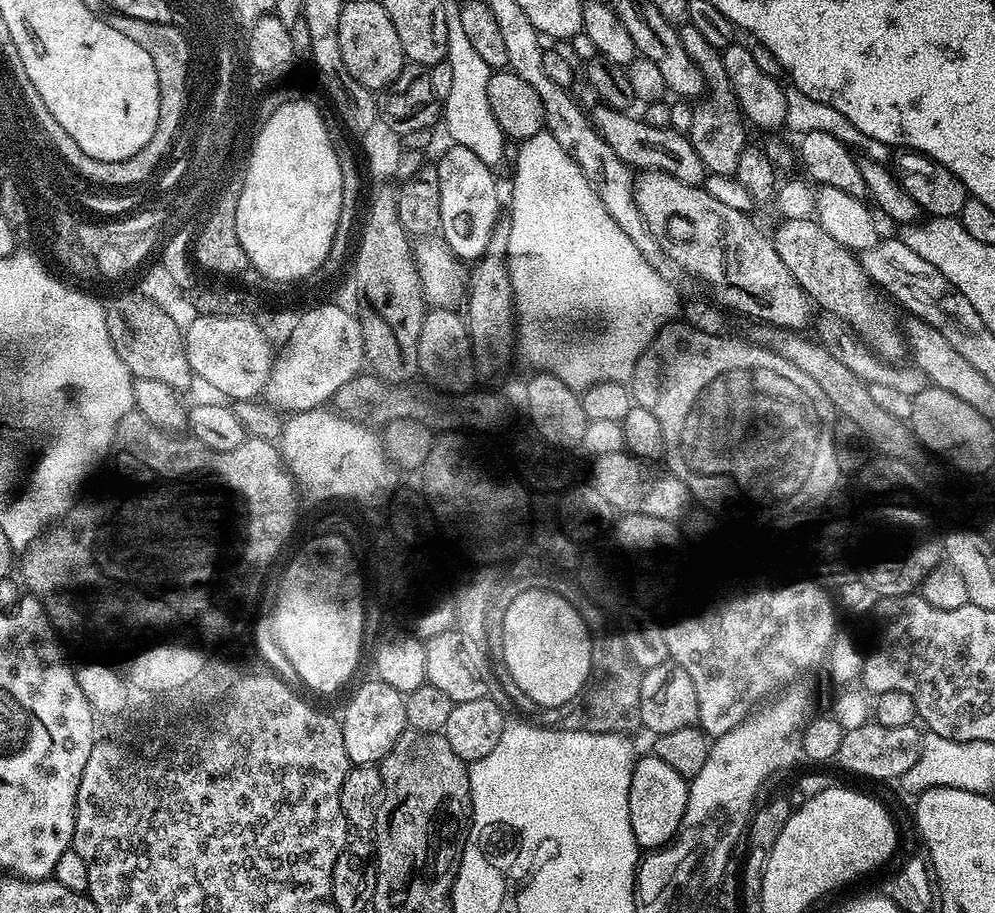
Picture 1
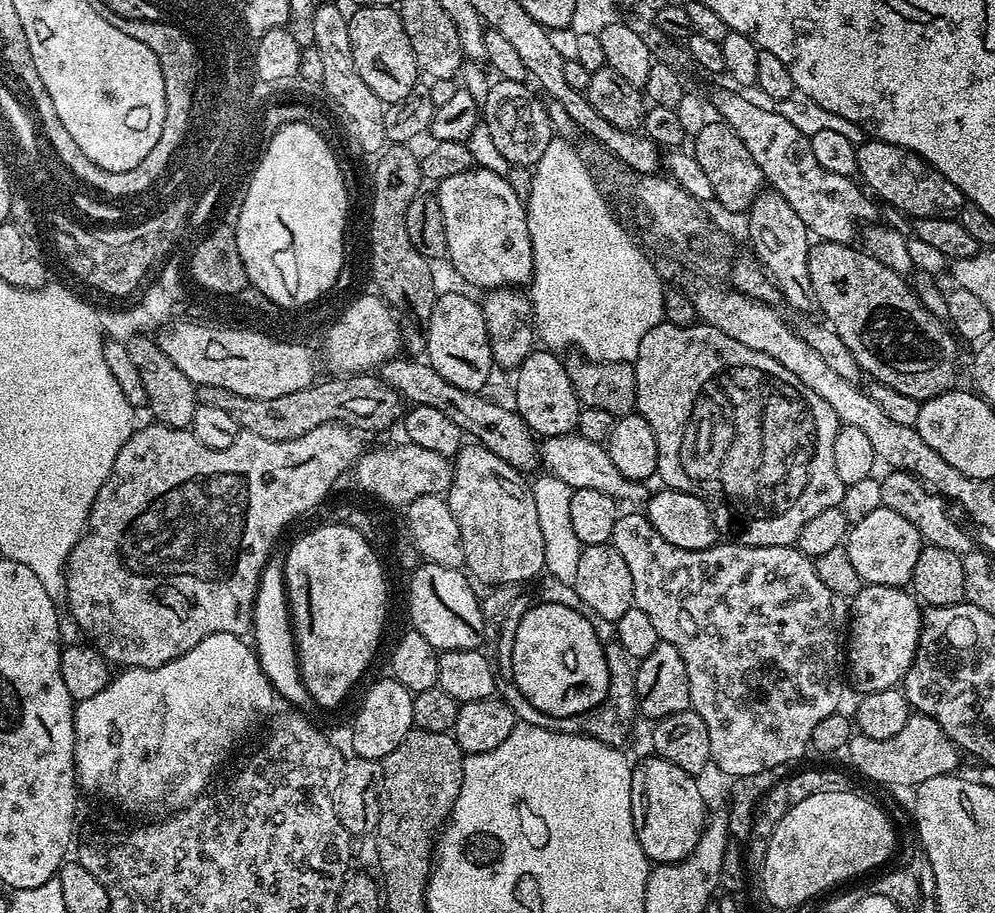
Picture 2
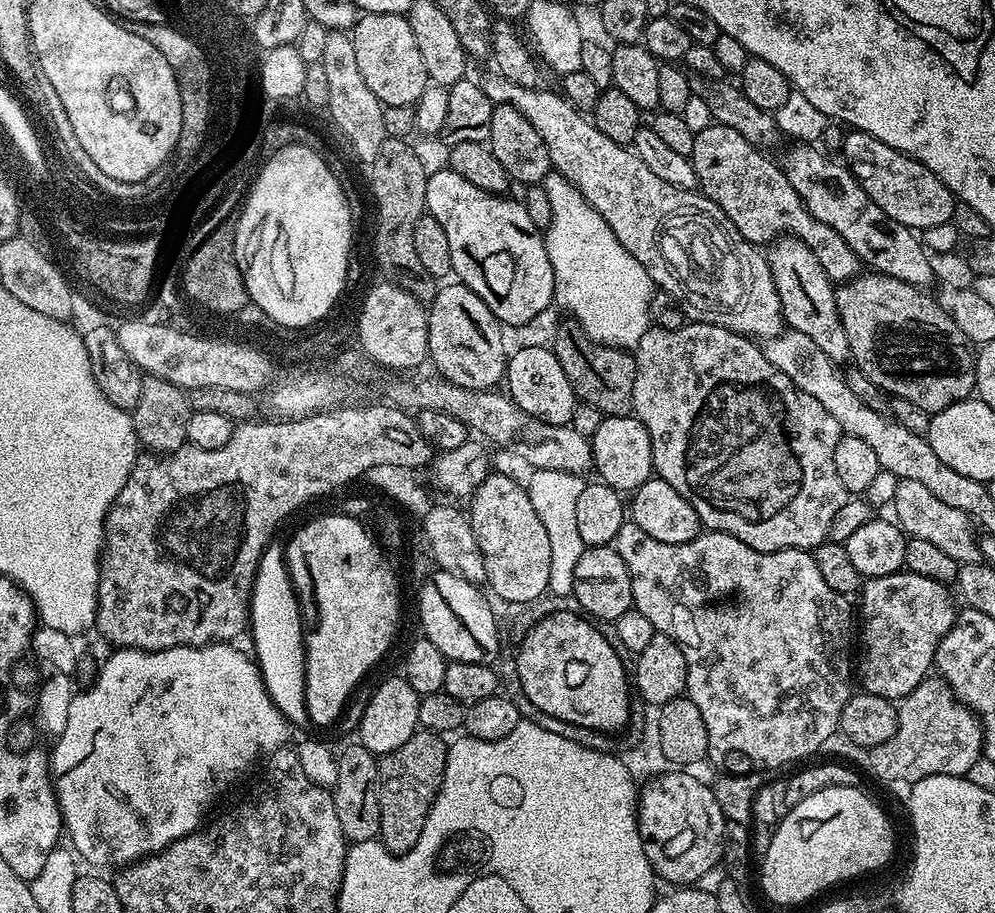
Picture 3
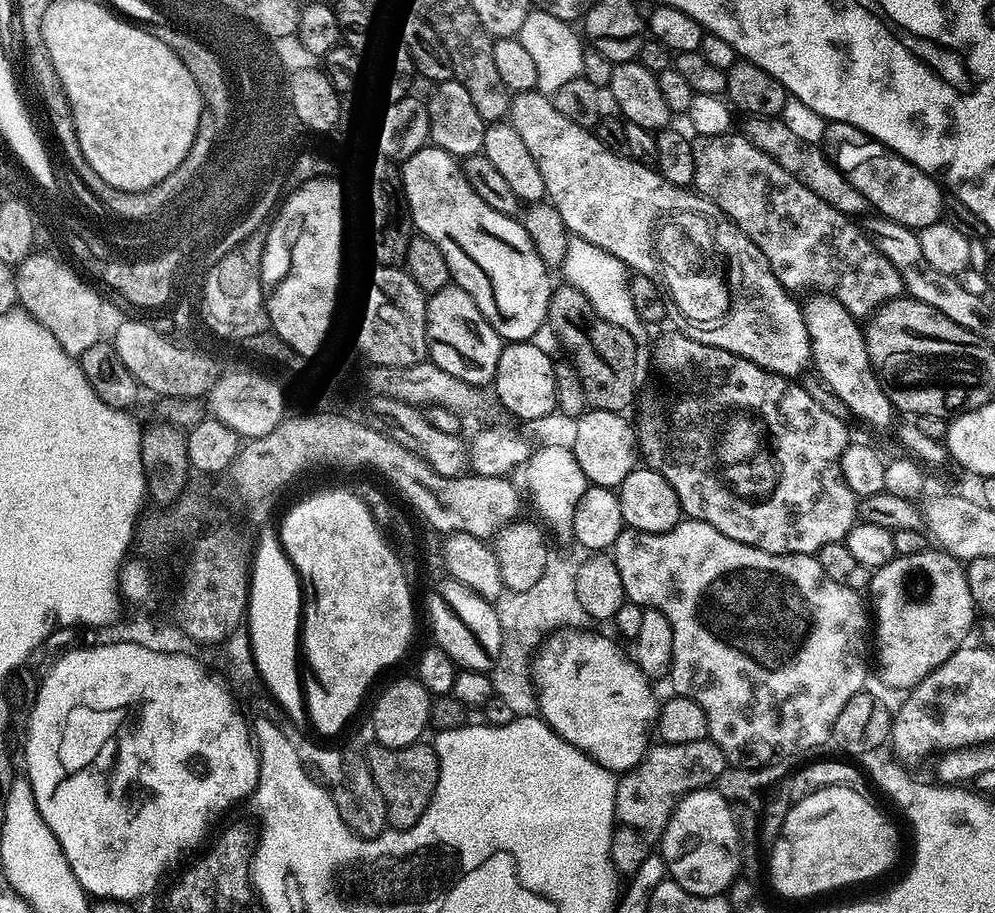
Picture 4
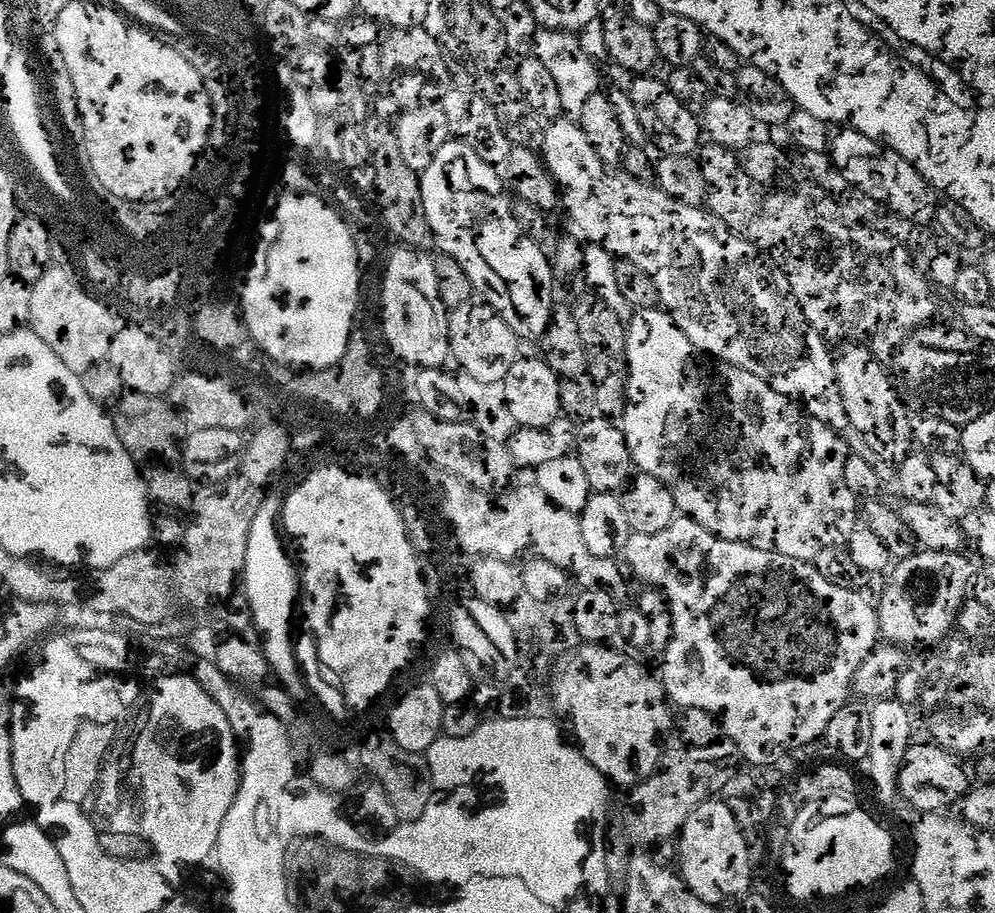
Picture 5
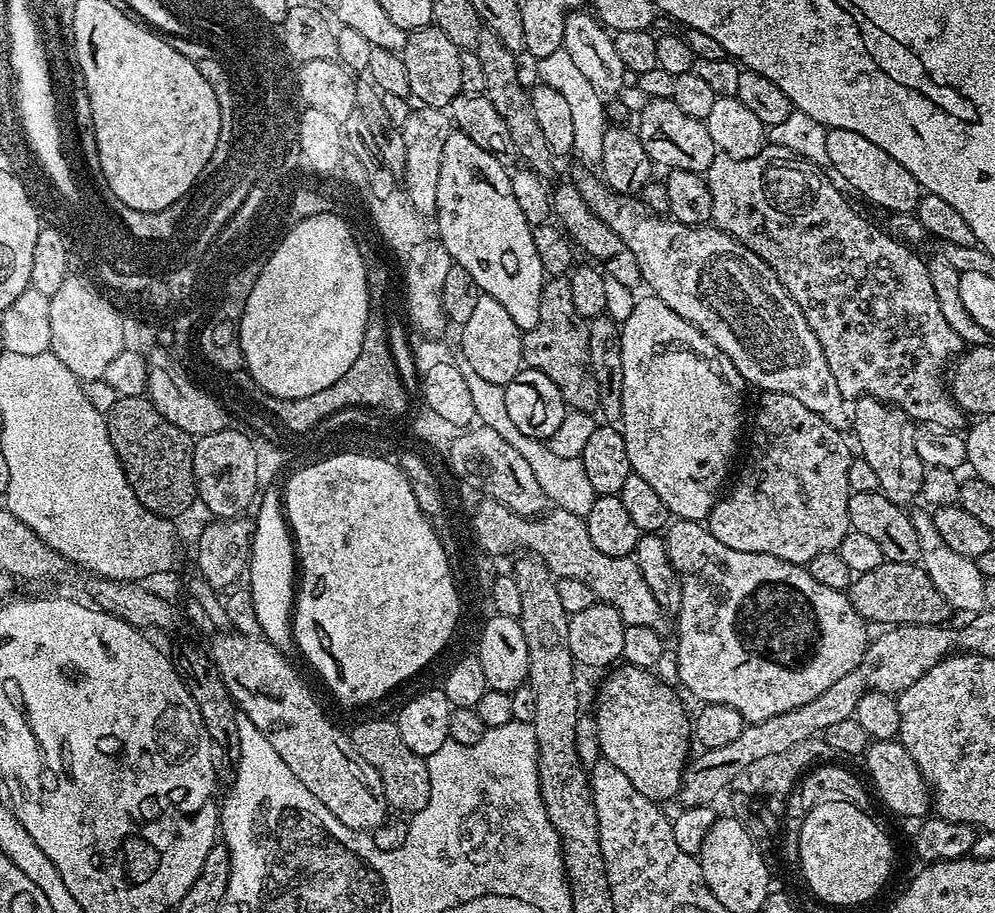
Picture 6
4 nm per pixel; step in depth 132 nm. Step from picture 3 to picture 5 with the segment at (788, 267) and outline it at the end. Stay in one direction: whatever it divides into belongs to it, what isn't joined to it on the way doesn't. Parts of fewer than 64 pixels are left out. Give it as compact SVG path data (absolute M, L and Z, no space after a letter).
M855 342L843 343L835 353L835 380L838 382L842 406L852 428L862 434L869 447L892 463L900 463L913 447L912 431L909 428L911 413L892 384L881 364L867 347Z

